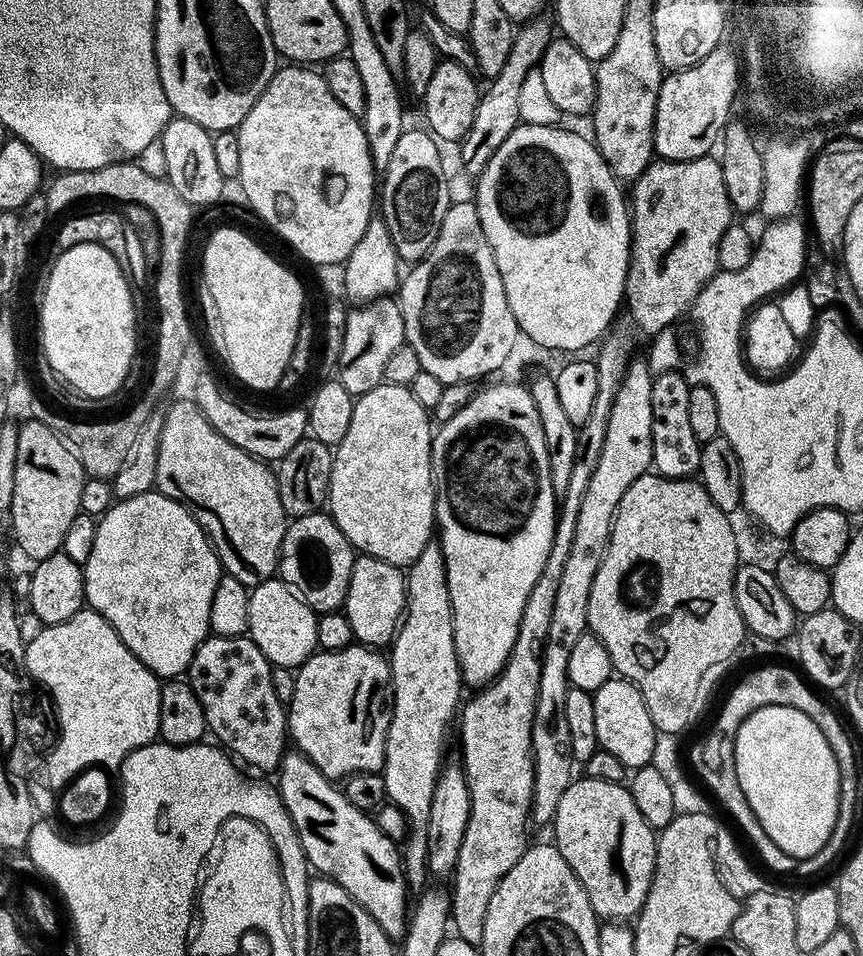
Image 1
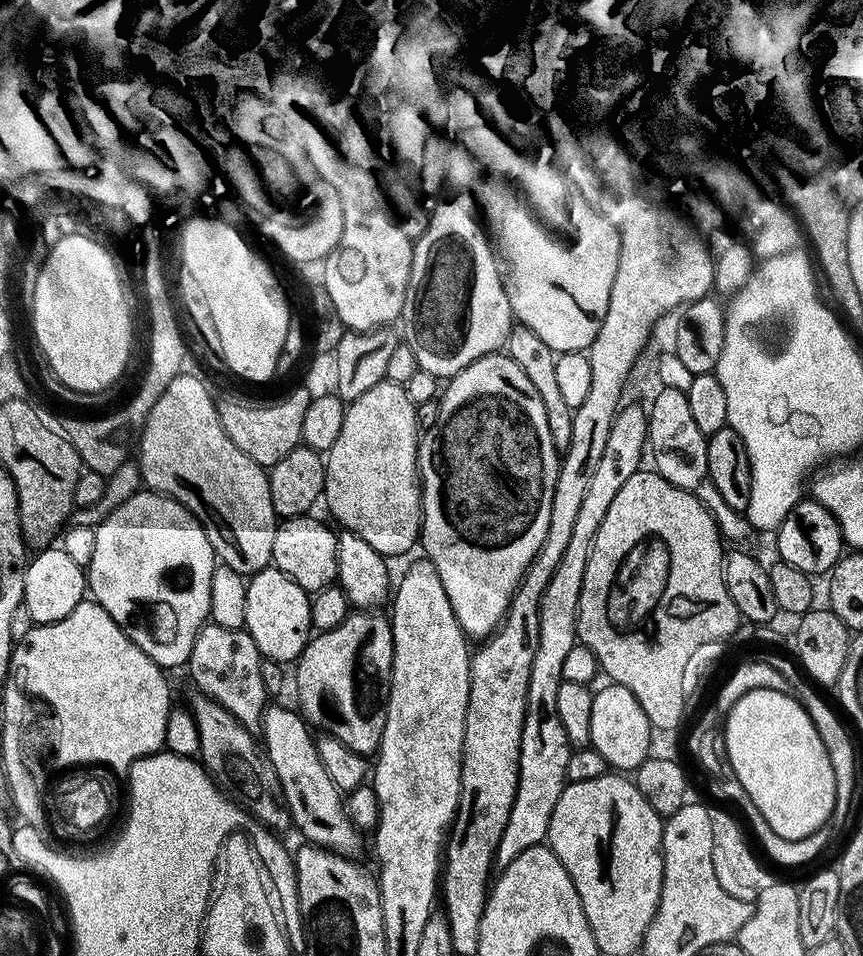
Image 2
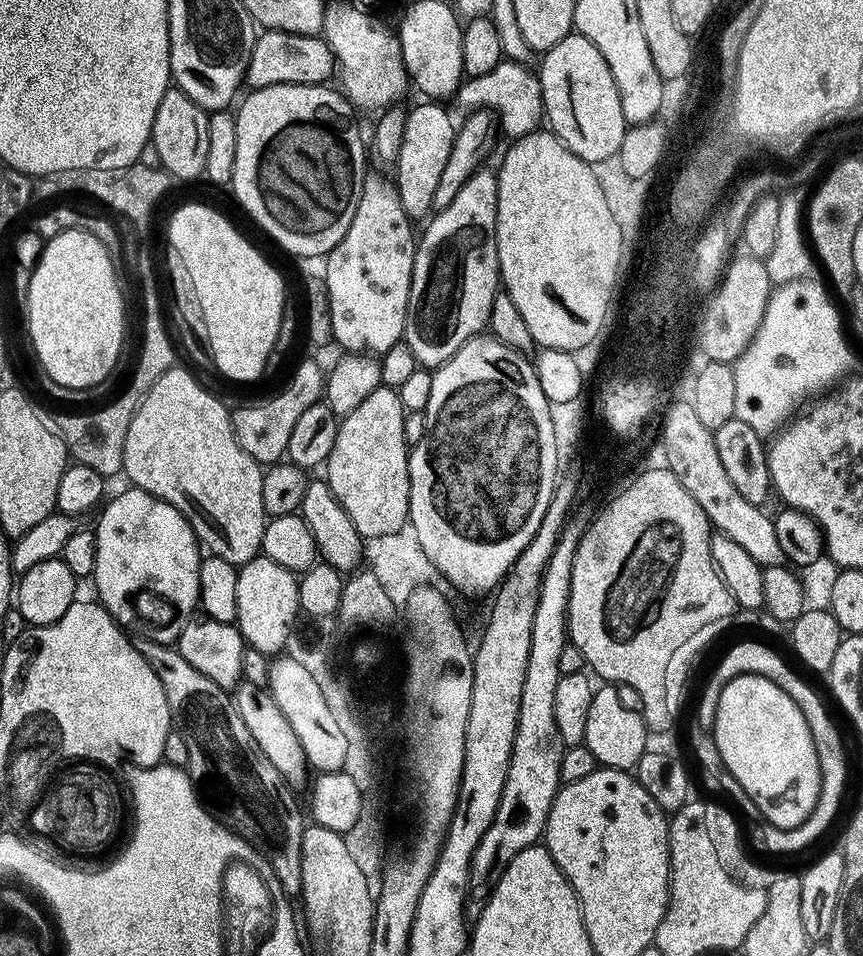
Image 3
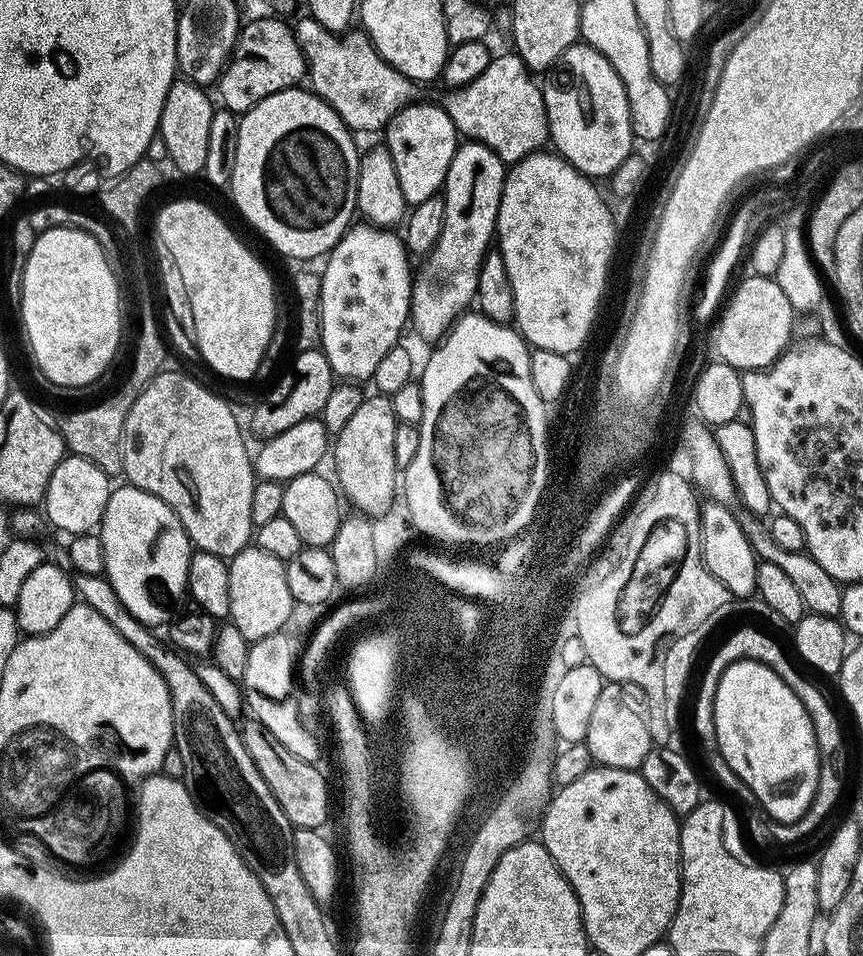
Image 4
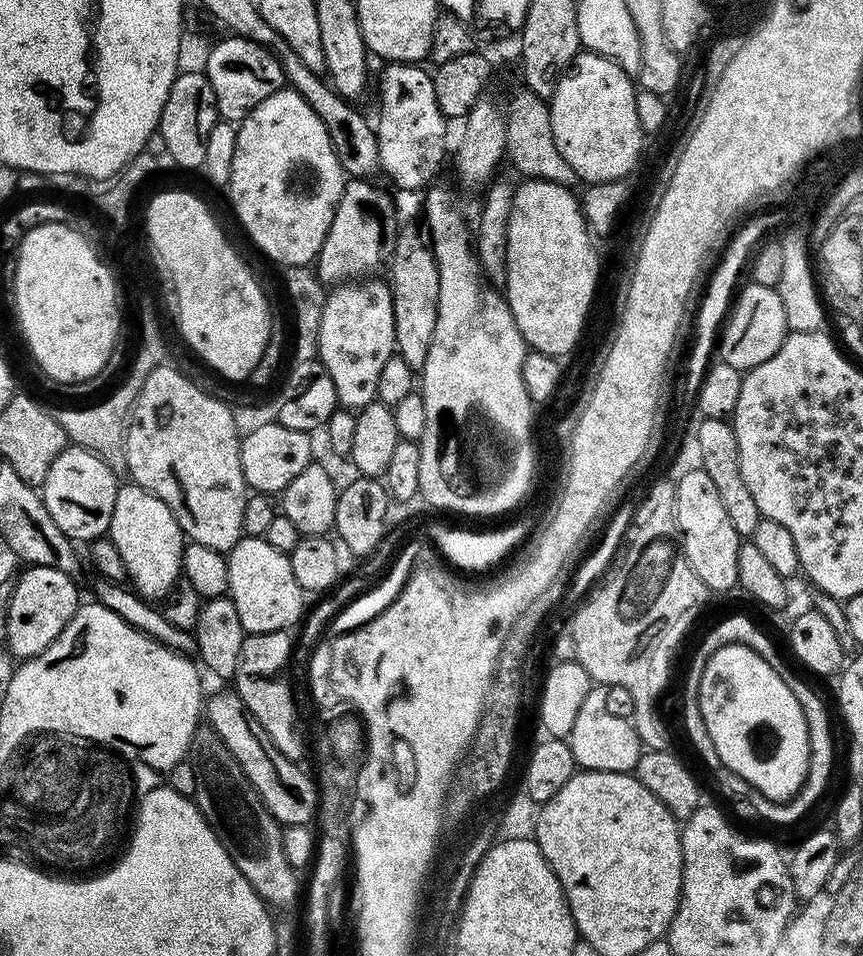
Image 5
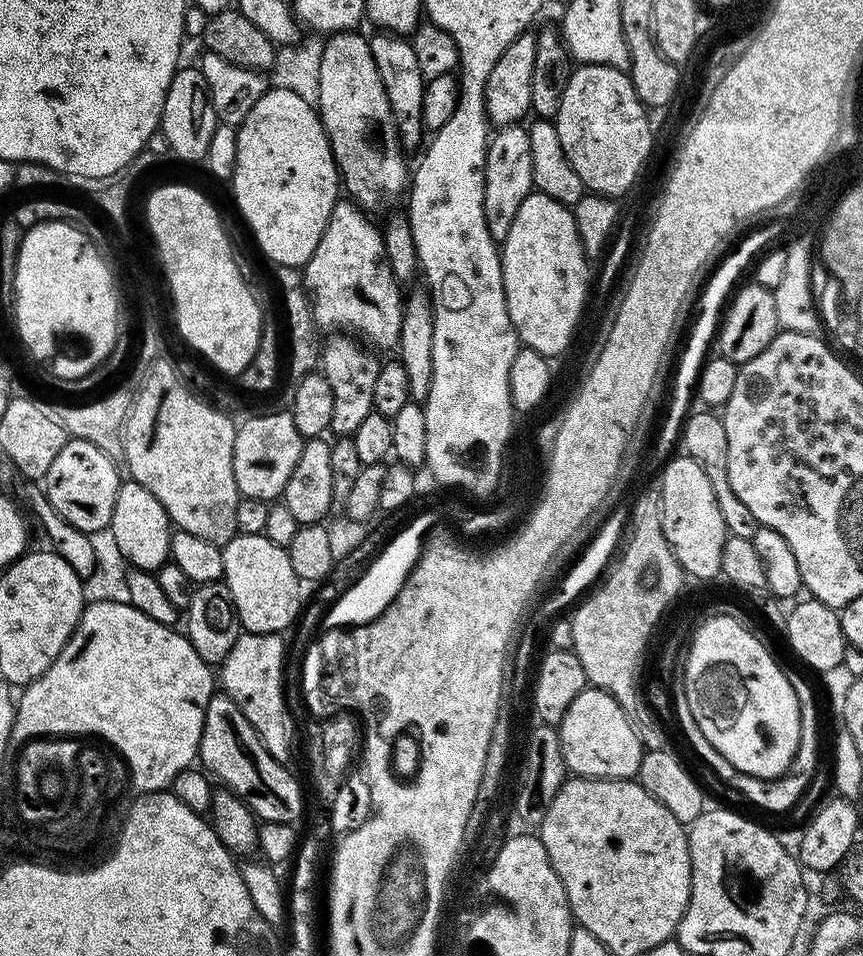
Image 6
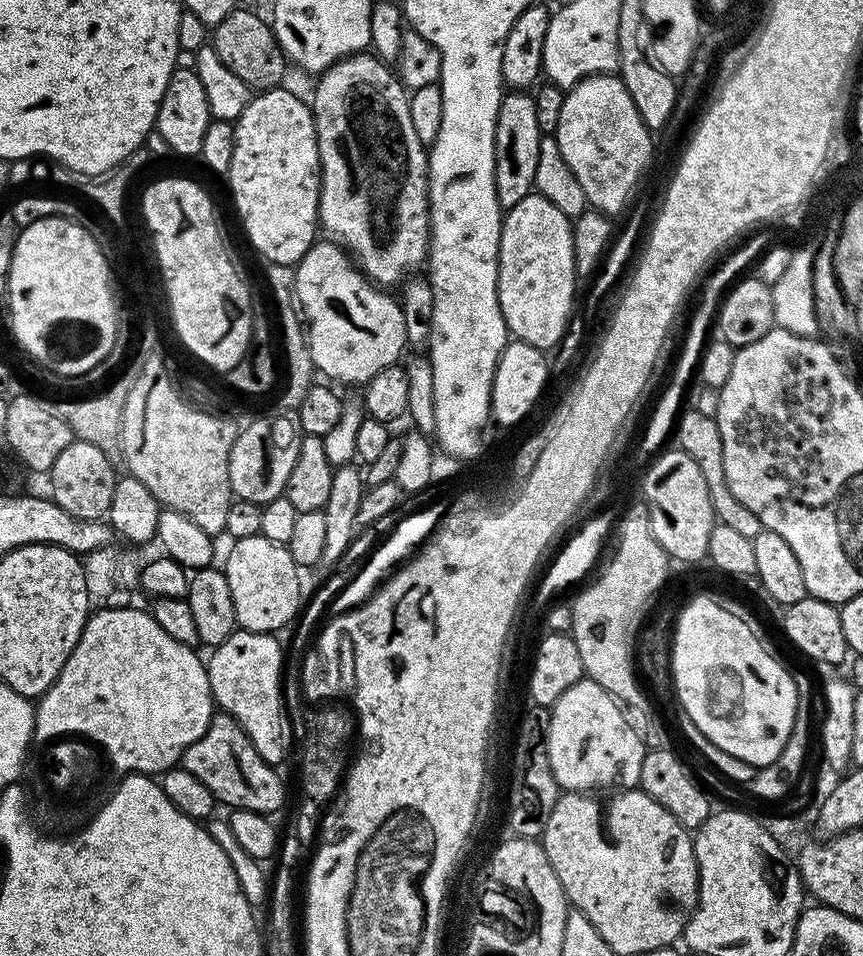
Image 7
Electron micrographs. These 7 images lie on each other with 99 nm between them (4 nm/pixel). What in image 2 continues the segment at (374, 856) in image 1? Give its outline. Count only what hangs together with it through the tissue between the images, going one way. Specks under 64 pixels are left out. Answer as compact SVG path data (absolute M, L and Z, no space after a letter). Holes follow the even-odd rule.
M274 702L265 707L260 730L264 732L262 744L282 786L293 827L304 836L302 838L341 855L349 855L350 850L358 849L361 835L348 816L343 795L330 781L307 721L295 709L292 711Z

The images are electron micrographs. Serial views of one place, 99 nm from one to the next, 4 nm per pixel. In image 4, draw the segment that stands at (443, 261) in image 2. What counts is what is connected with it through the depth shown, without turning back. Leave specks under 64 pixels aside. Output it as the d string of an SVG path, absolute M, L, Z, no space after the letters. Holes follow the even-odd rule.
M464 142L459 145L450 162L450 170L444 179L442 195L446 206L446 218L442 226L442 234L438 242L428 253L424 264L414 276L412 285L412 307L410 309L411 327L416 327L416 332L424 340L439 342L448 334L449 328L455 324L459 316L473 307L476 291L478 290L478 274L484 261L484 256L493 247L496 236L496 219L498 206L504 189L506 165L500 160L494 149L477 142Z

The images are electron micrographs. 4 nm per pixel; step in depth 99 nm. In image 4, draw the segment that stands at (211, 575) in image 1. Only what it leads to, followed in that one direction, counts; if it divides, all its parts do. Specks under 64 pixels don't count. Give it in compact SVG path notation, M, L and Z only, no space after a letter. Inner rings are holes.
M121 483L122 486L113 487L110 498L106 502L106 514L102 518L98 535L104 551L104 575L107 576L110 586L114 586L114 594L122 598L122 606L138 618L147 628L153 630L167 625L173 619L172 603L188 591L188 567L194 551L194 545L189 540L182 522L154 494L141 488L135 488L130 483Z

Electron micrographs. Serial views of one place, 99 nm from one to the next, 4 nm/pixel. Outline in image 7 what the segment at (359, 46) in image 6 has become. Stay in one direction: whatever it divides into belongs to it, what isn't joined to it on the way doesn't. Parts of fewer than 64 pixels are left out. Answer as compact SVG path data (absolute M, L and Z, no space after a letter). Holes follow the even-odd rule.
M357 54L354 56L346 56L344 59L340 60L336 64L331 64L327 70L322 73L319 73L318 79L315 81L314 92L314 100L310 105L312 110L312 117L314 118L314 122L316 123L316 137L318 138L318 158L320 159L320 218L318 221L319 227L321 229L324 228L329 237L335 243L339 244L341 248L344 249L345 252L348 253L349 256L352 257L357 268L360 269L361 272L364 273L365 276L368 277L369 280L372 281L373 284L377 286L392 286L388 284L396 284L399 285L401 281L405 278L411 277L413 273L417 271L416 268L425 263L428 259L428 238L432 235L432 227L428 224L428 154L426 151L426 145L422 142L418 142L418 134L414 130L413 124L410 122L410 106L408 105L409 93L406 91L403 84L400 83L400 77L396 75L395 71L385 61L377 58L372 54Z

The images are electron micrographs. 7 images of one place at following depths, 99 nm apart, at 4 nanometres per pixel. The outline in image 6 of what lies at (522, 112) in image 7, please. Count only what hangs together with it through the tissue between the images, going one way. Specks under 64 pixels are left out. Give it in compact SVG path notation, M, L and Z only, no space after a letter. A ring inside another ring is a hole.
M523 123L506 124L497 127L488 141L488 151L484 153L484 197L482 198L482 214L486 214L486 230L490 230L490 238L503 242L506 234L510 234L510 225L522 202L534 190L534 158L531 157L531 134Z

